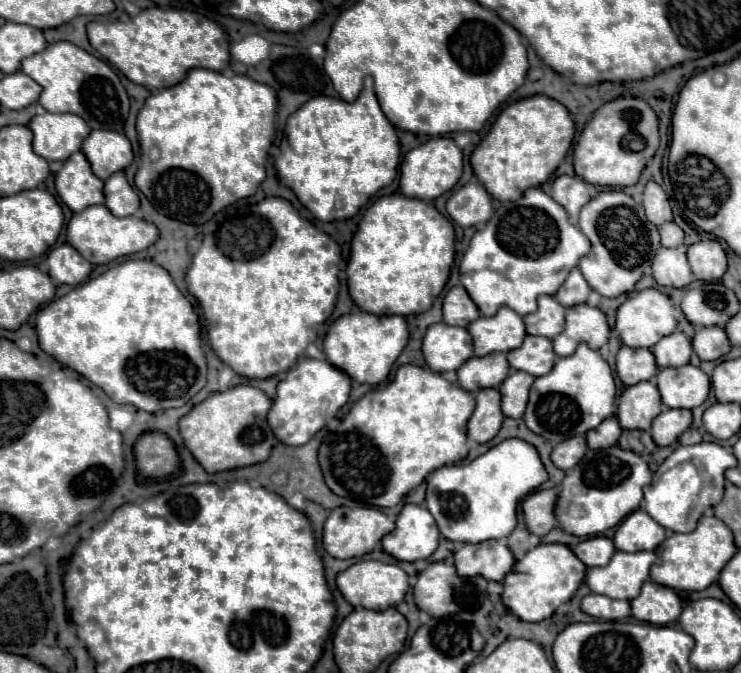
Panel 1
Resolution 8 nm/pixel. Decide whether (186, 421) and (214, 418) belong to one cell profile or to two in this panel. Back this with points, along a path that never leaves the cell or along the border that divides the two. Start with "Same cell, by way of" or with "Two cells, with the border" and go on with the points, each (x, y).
Same cell, by way of (208, 424)

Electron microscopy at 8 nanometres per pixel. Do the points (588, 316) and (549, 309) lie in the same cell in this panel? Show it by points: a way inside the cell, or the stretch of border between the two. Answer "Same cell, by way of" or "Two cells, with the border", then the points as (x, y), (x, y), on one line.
Two cells, with the border (552, 340), (554, 340), (558, 335), (560, 335), (560, 333), (562, 333), (562, 331), (564, 330), (566, 308)

